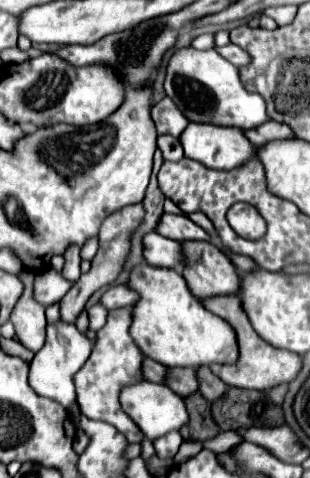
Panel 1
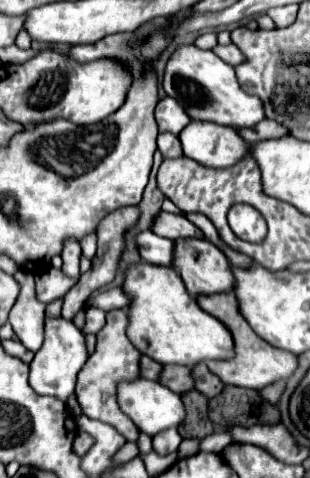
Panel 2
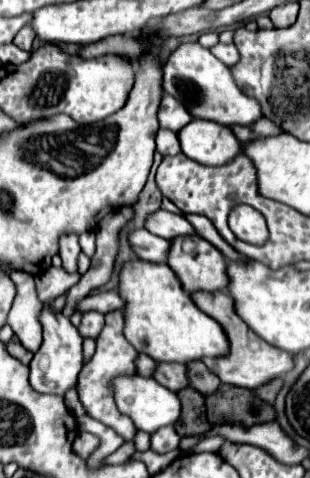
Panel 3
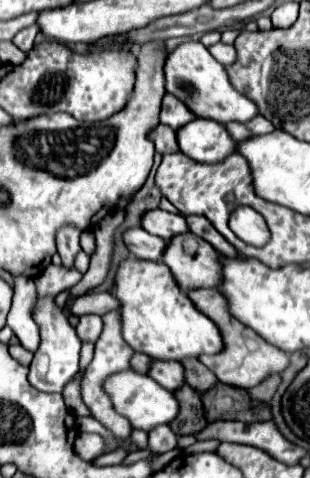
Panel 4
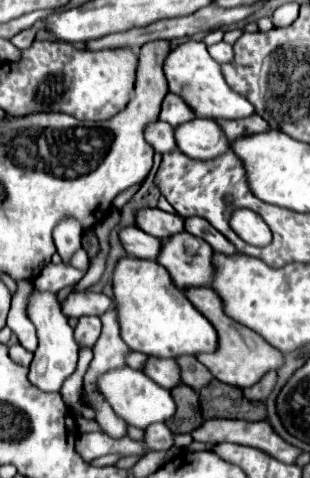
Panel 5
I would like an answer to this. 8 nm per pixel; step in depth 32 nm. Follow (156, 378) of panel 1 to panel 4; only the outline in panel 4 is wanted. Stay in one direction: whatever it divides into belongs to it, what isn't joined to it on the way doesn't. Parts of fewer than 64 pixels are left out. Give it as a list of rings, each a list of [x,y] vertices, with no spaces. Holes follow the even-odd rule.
[[[136,352],[134,358],[132,358],[132,370],[136,370],[138,374],[148,374],[150,364],[152,364],[152,358],[146,356],[146,354],[138,354]]]

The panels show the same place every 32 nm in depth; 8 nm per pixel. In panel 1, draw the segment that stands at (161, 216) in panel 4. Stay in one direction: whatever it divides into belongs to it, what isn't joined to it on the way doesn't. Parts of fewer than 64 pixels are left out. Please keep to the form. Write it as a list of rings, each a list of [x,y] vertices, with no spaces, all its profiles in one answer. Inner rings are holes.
[[[164,214],[164,218],[158,224],[158,232],[170,240],[186,242],[186,240],[210,240],[210,234],[188,220],[188,216],[174,216],[174,214]]]

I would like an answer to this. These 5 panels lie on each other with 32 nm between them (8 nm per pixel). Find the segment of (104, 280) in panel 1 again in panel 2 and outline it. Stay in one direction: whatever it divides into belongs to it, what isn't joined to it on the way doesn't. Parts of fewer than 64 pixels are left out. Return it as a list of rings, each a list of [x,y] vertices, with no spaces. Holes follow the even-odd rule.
[[[128,206],[128,208],[118,208],[116,212],[110,212],[102,222],[100,222],[100,228],[98,228],[98,252],[96,256],[92,258],[92,268],[80,276],[78,284],[74,284],[68,294],[64,296],[64,304],[62,304],[62,318],[66,320],[72,320],[76,316],[78,310],[84,308],[86,300],[90,298],[90,294],[106,284],[110,284],[118,272],[118,262],[124,254],[124,248],[126,248],[126,242],[124,242],[124,236],[126,232],[138,222],[140,218],[140,208],[138,206]]]

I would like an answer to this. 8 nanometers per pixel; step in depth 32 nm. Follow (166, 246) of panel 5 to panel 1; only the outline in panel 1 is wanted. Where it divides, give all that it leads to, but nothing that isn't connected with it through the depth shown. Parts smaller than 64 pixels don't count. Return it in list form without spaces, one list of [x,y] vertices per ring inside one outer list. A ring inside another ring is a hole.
[[[182,242],[182,248],[186,254],[182,276],[196,298],[206,300],[240,292],[242,274],[220,248],[210,242]]]

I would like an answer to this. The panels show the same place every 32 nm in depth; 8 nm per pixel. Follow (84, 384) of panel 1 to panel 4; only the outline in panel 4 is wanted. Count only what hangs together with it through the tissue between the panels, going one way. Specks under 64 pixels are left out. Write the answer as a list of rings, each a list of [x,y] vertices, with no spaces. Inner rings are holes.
[[[112,310],[106,312],[104,316],[104,330],[100,334],[100,338],[96,340],[96,350],[94,350],[94,358],[92,362],[86,366],[82,380],[80,380],[80,392],[82,392],[82,402],[88,406],[88,410],[92,412],[92,416],[102,422],[108,430],[114,432],[114,436],[120,436],[122,440],[128,440],[132,434],[132,424],[120,416],[114,408],[112,408],[112,400],[110,396],[104,392],[104,380],[116,372],[124,372],[130,370],[130,360],[134,356],[134,350],[126,344],[126,340],[122,338],[122,318],[120,318],[120,310]]]

